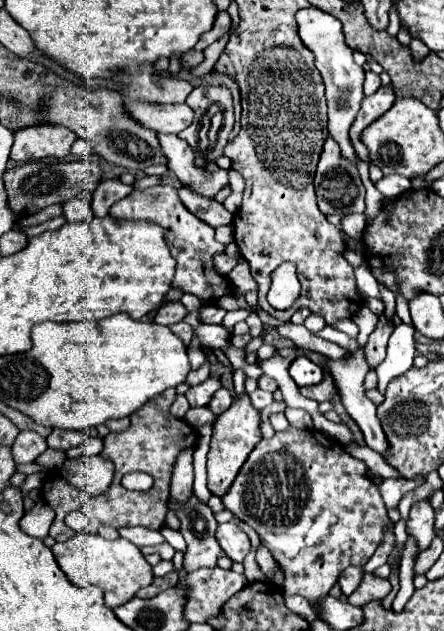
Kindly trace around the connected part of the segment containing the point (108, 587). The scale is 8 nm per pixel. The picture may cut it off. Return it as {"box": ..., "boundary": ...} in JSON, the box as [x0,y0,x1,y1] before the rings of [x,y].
{"box":[51,534,153,608],"boundary":[[[77,534],[67,542],[55,544],[51,548],[59,568],[65,572],[65,576],[77,584],[77,586],[99,586],[105,592],[105,604],[109,608],[117,608],[125,602],[129,602],[139,588],[145,588],[153,582],[151,566],[139,552],[135,544],[131,544],[125,538],[117,540],[105,540],[99,534]]]}

